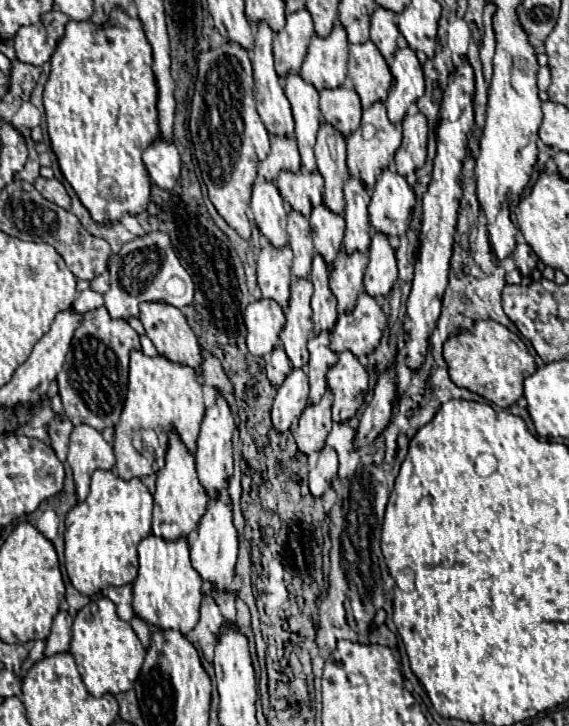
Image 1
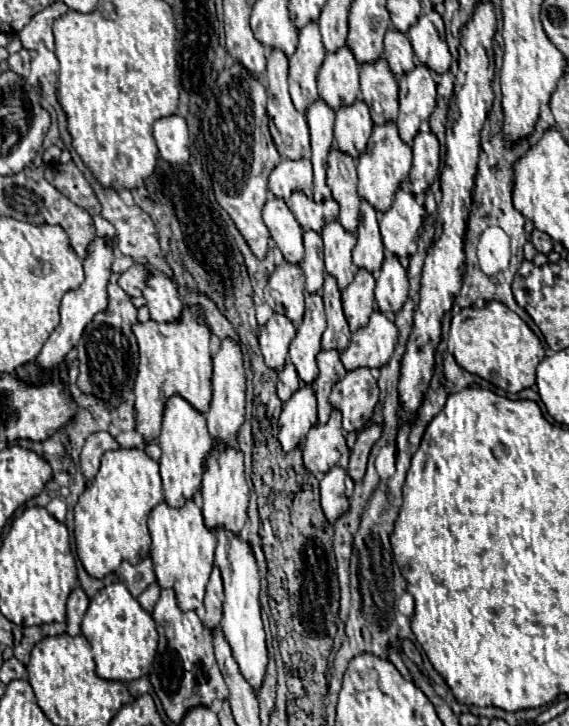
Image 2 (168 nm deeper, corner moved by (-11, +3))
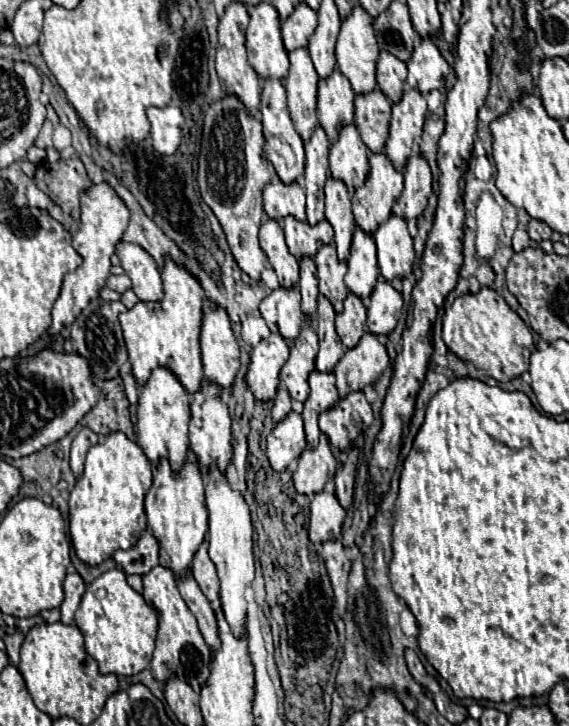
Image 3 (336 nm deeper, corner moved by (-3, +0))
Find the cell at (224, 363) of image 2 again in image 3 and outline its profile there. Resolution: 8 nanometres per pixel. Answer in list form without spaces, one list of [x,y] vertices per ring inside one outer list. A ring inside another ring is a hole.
[[[205,303],[201,325],[201,355],[205,379],[229,389],[239,371],[239,345],[223,307]]]

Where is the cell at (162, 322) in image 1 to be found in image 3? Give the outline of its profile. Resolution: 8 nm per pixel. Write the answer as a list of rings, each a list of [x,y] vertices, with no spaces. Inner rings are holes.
[[[119,241],[117,255],[127,277],[133,281],[133,291],[141,301],[159,301],[163,297],[163,281],[155,259],[135,243]]]

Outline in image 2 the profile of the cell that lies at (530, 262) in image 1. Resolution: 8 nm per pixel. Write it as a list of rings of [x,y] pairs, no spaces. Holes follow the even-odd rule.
[[[533,230],[533,232],[531,232],[531,244],[533,244],[535,250],[541,252],[541,254],[549,254],[549,252],[553,250],[553,240],[551,240],[547,234],[539,232],[539,230]]]

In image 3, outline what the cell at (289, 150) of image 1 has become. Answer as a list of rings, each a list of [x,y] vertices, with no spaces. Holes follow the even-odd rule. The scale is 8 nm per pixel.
[[[271,181],[263,189],[263,207],[265,213],[275,221],[289,215],[297,221],[305,221],[305,193],[299,183],[285,185],[281,181]]]

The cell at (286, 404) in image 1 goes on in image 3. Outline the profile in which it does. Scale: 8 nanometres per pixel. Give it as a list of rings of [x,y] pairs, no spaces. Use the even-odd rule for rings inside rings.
[[[299,413],[287,415],[281,423],[275,425],[271,435],[267,437],[267,459],[277,473],[283,473],[291,467],[291,463],[307,449],[303,419]]]

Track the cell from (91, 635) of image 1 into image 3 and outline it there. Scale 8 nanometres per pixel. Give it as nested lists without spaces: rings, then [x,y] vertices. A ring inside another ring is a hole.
[[[119,567],[101,573],[93,583],[87,585],[87,591],[75,613],[75,625],[81,629],[85,649],[99,663],[101,673],[131,677],[149,665],[157,637],[157,613],[145,603],[141,593],[129,587],[125,573]]]

